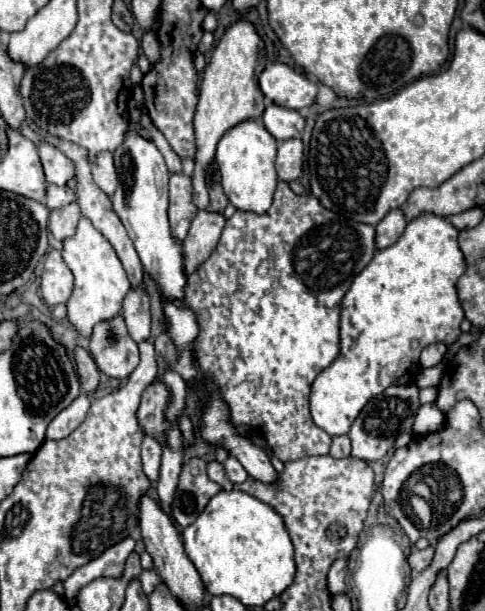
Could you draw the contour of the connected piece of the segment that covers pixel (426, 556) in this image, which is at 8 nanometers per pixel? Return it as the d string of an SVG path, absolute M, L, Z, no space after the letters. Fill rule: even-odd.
M433 545L427 547L427 549L423 549L423 551L419 551L419 549L413 547L413 549L411 549L411 555L409 555L409 565L411 565L411 569L413 569L413 571L423 571L423 569L431 563L433 553L435 553Z

